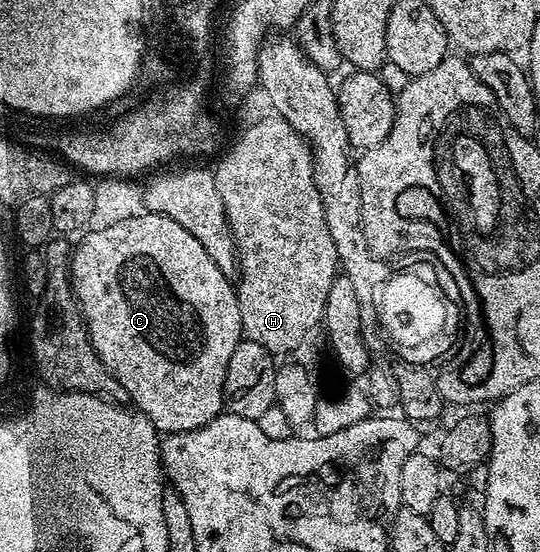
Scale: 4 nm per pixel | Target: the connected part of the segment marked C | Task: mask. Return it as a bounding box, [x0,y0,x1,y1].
[69,212,243,435]

